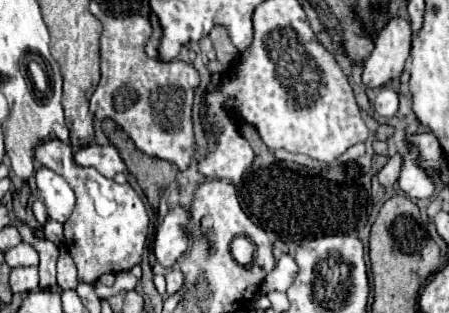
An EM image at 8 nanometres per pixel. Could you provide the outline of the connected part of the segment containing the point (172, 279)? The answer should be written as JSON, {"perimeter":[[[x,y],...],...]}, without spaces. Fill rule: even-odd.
{"perimeter":[[[171,269],[167,275],[165,275],[165,281],[167,281],[167,295],[173,295],[181,289],[183,285],[183,273],[179,269]]]}

